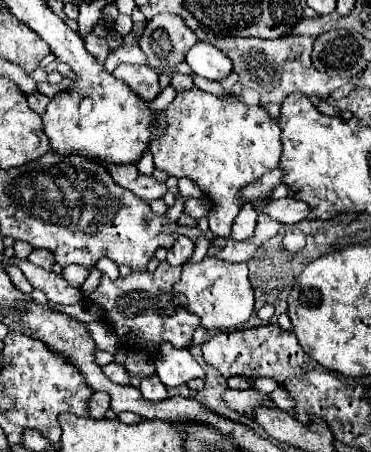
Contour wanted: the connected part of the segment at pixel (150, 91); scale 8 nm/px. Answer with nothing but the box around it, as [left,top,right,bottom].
[112,64,158,102]

